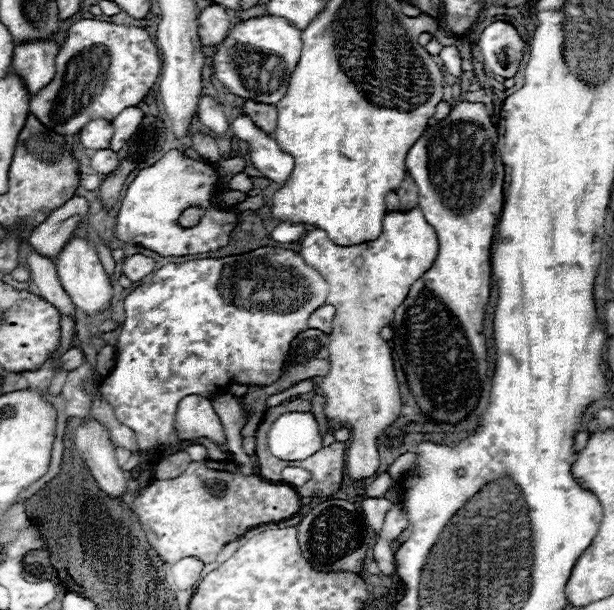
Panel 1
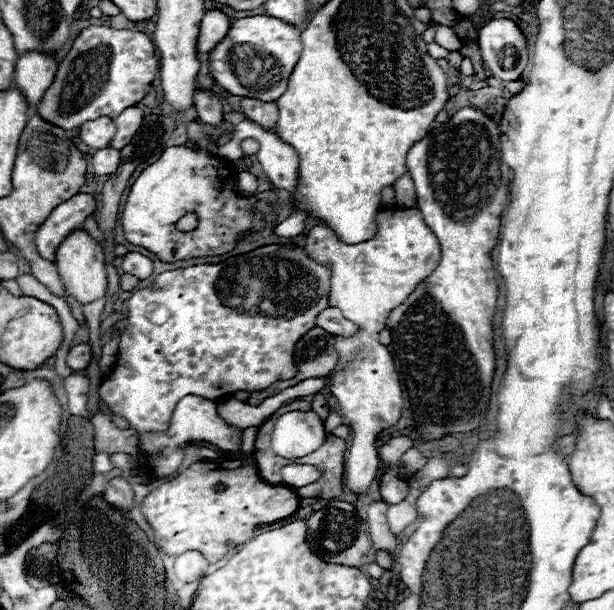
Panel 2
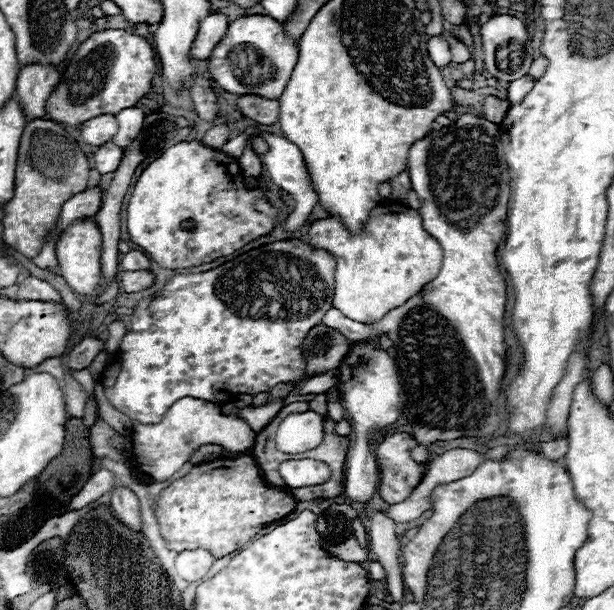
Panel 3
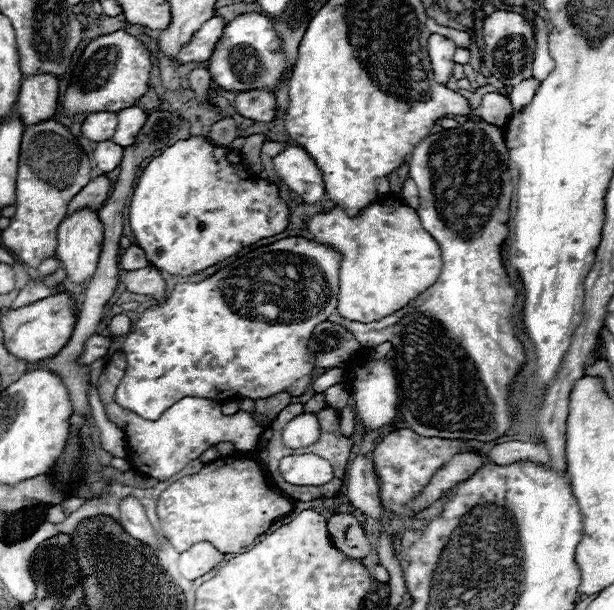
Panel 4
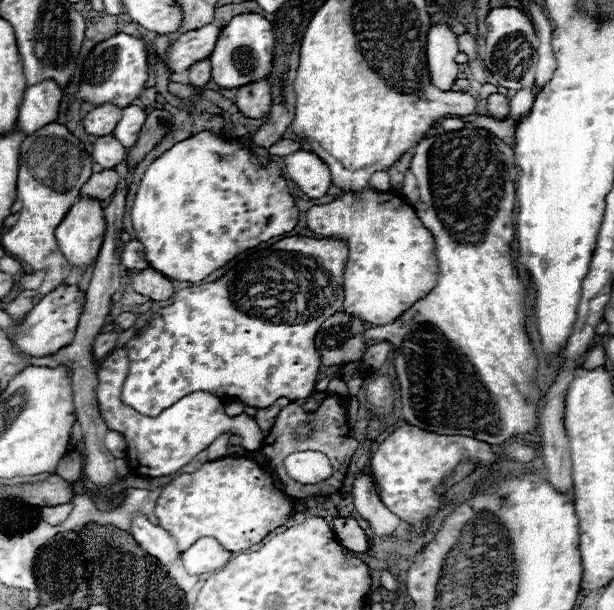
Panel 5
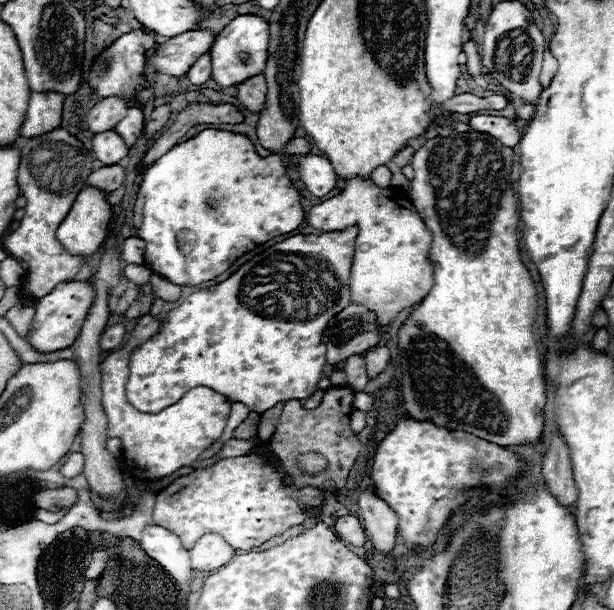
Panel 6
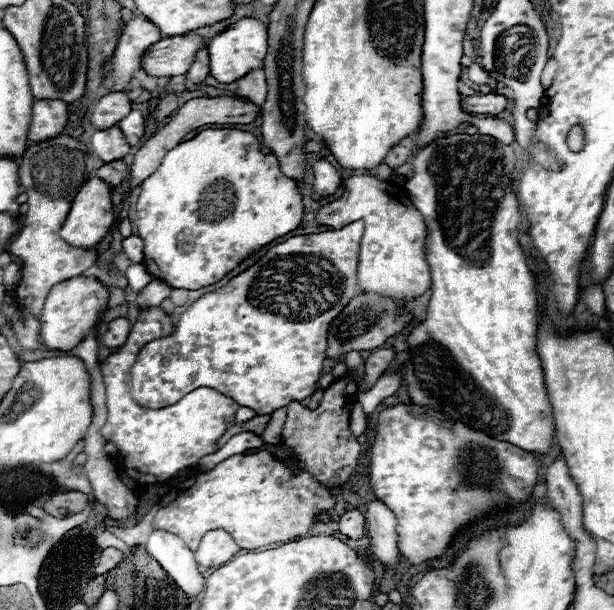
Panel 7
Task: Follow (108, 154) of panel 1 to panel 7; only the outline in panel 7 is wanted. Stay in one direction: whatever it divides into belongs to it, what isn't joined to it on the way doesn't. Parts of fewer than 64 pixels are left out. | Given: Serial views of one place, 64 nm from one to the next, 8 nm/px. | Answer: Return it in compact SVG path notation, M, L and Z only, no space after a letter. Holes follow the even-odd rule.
M118 126L106 128L106 130L96 130L92 136L92 148L94 148L96 156L102 158L104 162L120 160L130 150L130 146Z

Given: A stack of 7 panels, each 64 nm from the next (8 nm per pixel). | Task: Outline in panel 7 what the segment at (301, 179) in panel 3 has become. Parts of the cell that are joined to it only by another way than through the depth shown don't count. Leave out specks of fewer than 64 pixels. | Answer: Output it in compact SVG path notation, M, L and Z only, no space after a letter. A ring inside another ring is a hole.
M320 160L320 162L314 162L310 166L312 170L312 176L314 176L314 192L320 194L320 196L332 196L340 184L342 184L342 178L338 174L338 170L326 162L326 160Z

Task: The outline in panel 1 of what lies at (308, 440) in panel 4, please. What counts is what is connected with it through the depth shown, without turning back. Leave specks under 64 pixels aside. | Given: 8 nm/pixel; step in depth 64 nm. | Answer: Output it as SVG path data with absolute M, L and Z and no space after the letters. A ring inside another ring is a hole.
M312 412L282 414L268 432L268 448L280 460L304 460L322 448L322 434Z

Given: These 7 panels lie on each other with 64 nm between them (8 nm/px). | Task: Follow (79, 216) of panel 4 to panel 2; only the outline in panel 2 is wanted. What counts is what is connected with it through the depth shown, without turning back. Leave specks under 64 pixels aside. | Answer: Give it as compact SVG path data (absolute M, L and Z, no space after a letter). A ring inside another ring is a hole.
M74 230L62 240L62 244L56 250L56 268L64 282L66 292L72 294L80 304L90 304L92 300L102 298L108 290L102 246L86 230Z

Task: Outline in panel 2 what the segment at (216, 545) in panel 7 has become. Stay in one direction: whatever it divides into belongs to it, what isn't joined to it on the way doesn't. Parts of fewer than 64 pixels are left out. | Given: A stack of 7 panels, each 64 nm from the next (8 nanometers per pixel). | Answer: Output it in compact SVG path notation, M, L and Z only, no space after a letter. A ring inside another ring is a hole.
M184 552L176 558L174 562L174 572L178 576L178 580L182 582L196 582L204 576L206 568L208 568L208 560L200 554L200 552Z

